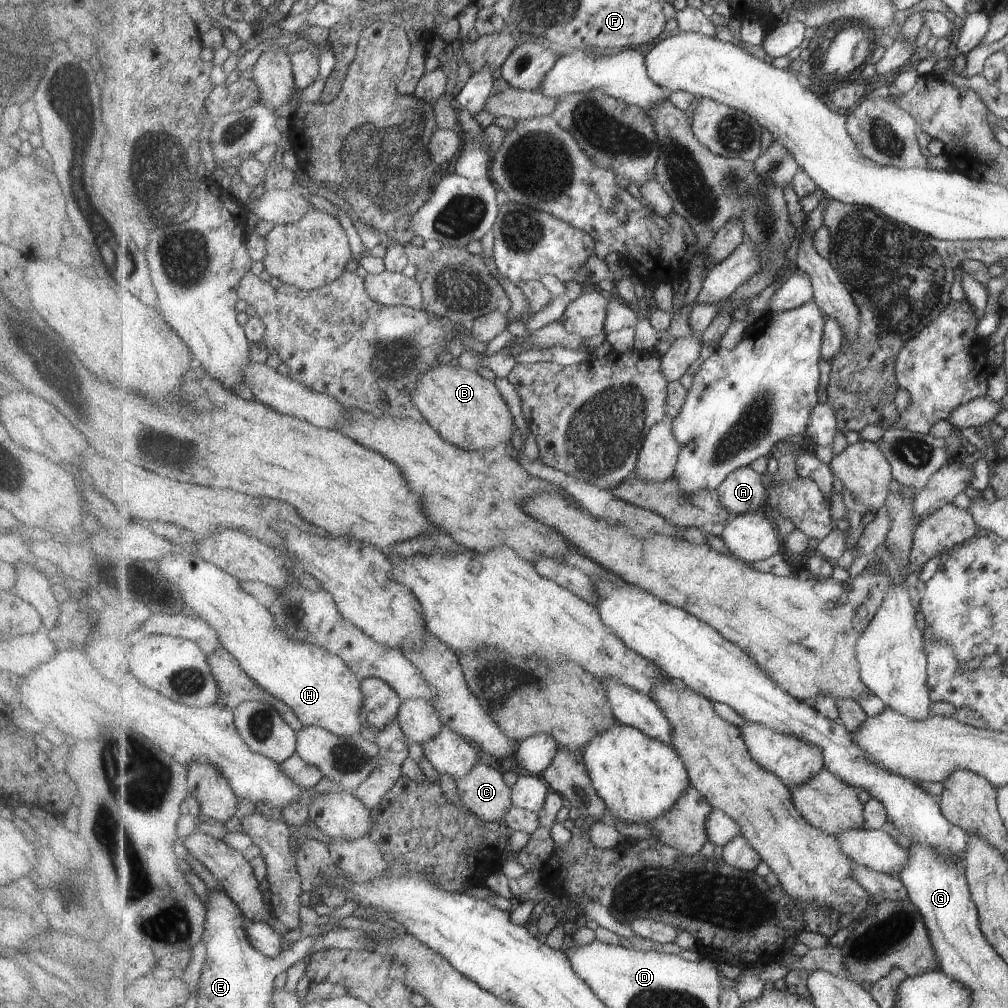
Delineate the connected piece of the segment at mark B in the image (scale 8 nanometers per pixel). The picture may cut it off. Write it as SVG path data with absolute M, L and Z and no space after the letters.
M445 359L419 378L415 389L411 392L411 397L413 405L423 414L426 422L453 445L471 451L509 447L513 436L514 417L494 382L485 380L481 374L461 366L453 368L448 364L448 359Z

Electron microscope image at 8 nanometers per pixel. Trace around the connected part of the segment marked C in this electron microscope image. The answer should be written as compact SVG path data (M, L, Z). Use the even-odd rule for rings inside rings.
M477 764L464 778L456 780L461 802L485 821L502 823L513 805L512 788L504 775L485 764Z

